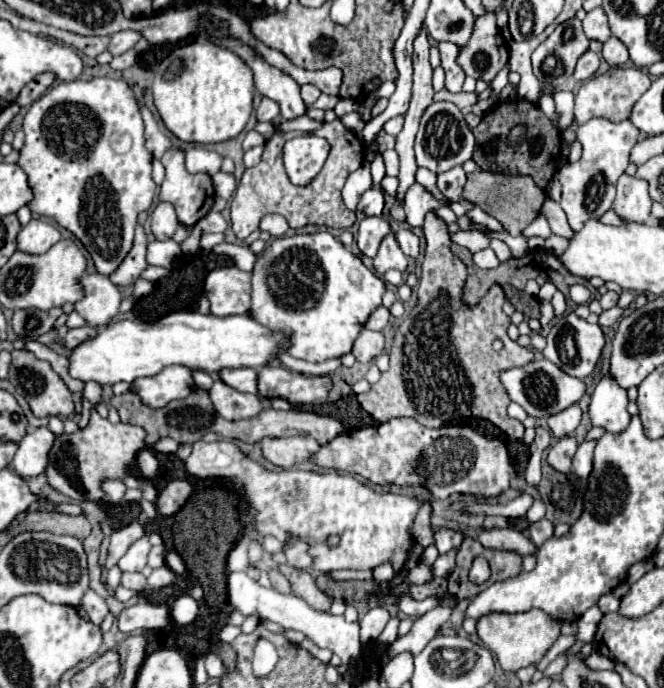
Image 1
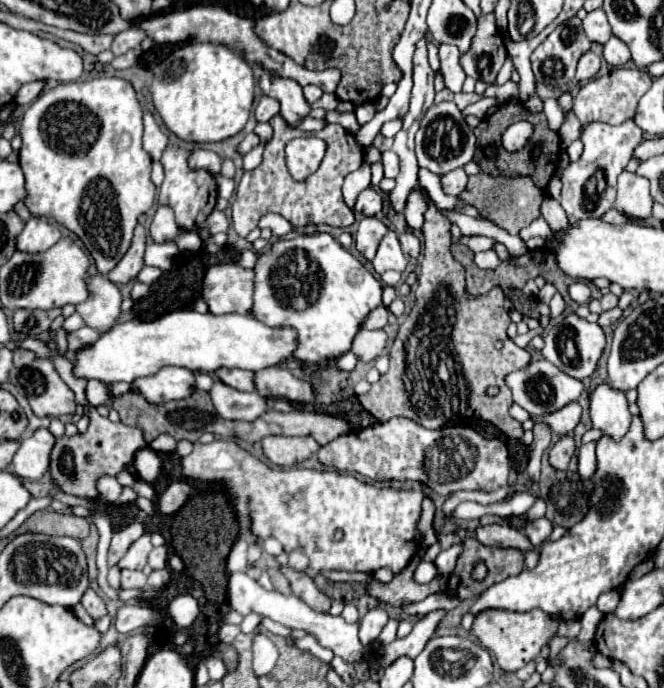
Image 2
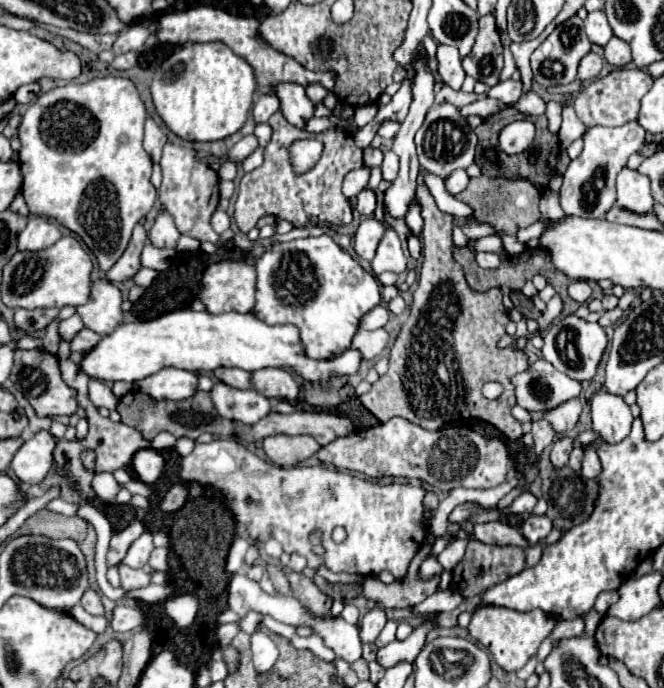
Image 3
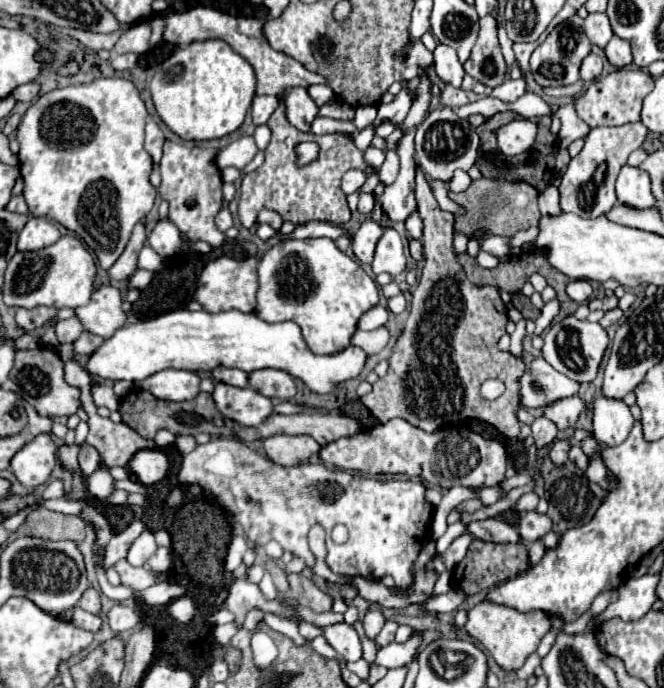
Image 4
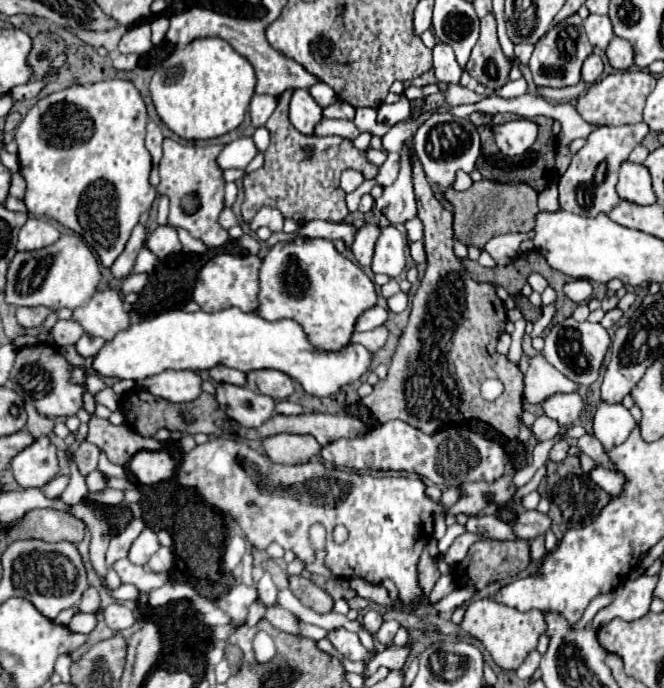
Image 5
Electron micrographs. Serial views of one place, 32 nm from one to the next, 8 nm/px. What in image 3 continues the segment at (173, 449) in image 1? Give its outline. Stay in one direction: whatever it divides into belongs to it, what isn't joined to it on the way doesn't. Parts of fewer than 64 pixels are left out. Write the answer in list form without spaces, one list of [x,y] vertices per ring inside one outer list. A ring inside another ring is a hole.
[[[160,432],[154,440],[152,440],[152,448],[154,450],[170,450],[170,448],[174,448],[174,444],[176,444],[176,438],[170,434],[170,432]]]

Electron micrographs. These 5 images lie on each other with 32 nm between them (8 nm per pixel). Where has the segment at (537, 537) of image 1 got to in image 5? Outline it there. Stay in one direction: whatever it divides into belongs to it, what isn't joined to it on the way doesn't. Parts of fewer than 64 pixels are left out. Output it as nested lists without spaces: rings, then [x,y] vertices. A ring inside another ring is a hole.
[[[520,510],[518,518],[514,522],[514,532],[520,540],[534,540],[536,536],[542,536],[550,530],[550,518],[546,514],[540,514],[536,510]]]

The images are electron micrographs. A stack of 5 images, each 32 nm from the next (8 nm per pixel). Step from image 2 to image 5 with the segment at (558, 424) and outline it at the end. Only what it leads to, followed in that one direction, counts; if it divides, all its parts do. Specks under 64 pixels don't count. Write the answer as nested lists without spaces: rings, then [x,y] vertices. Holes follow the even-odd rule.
[[[574,392],[574,394],[558,394],[558,396],[548,398],[542,404],[542,408],[544,408],[544,414],[548,418],[556,420],[562,428],[570,428],[578,420],[578,416],[580,416],[580,412],[584,408],[584,402],[578,396],[578,392]]]

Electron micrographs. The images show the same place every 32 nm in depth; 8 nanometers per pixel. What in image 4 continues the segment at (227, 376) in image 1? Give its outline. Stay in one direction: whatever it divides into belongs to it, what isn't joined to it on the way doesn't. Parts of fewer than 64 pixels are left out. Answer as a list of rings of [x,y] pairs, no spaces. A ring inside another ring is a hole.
[[[218,366],[218,368],[212,370],[212,376],[214,376],[214,380],[236,386],[236,388],[246,388],[248,386],[248,374],[244,370],[238,370],[238,368]]]

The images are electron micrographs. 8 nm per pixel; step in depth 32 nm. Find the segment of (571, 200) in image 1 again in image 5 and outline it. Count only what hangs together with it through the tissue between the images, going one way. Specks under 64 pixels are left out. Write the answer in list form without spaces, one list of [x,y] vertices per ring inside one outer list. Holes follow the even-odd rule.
[[[644,122],[618,126],[618,128],[608,128],[608,126],[596,128],[586,138],[586,146],[572,158],[568,170],[562,174],[562,182],[558,182],[562,210],[588,216],[588,218],[598,216],[600,212],[610,212],[620,202],[616,194],[620,164],[628,160],[628,154],[638,144],[642,144],[646,134],[648,134],[648,126]]]

